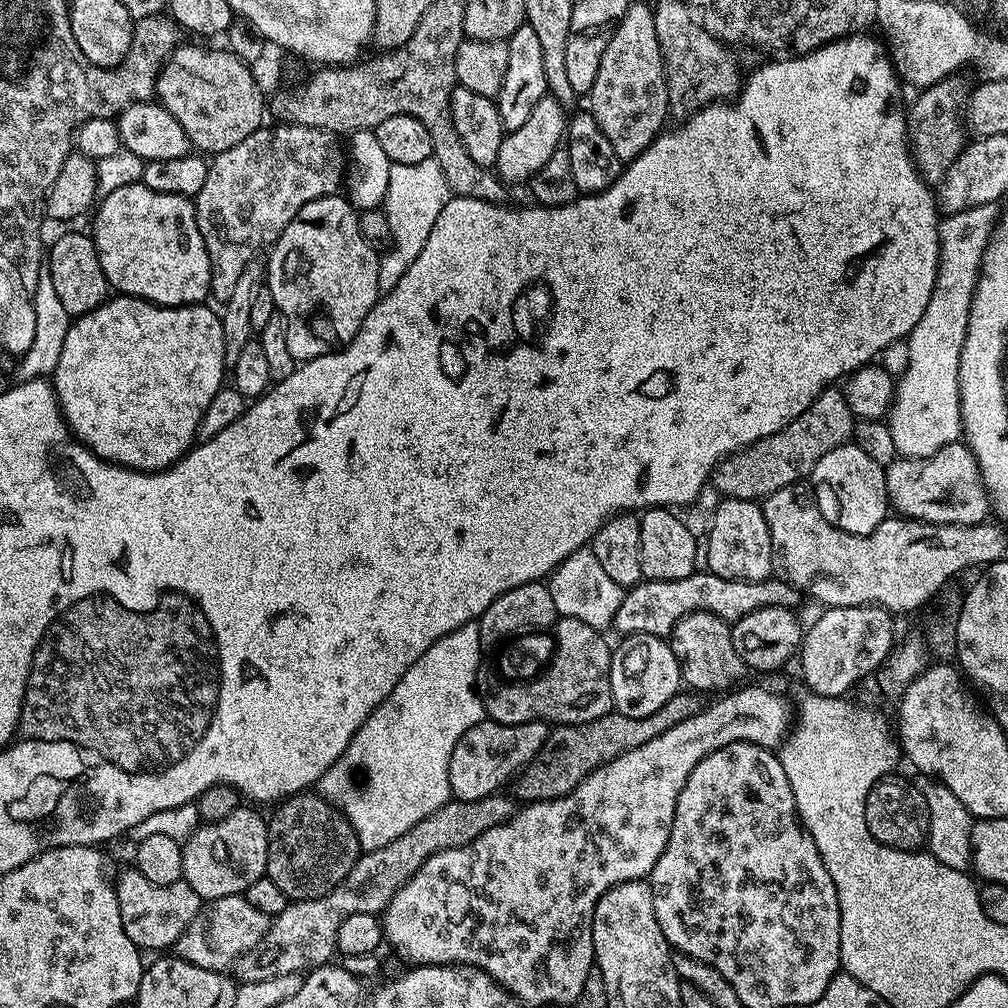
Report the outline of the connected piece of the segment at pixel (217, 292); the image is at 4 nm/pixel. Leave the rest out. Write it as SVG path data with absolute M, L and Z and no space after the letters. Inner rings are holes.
M287 122L275 126L277 128L261 126L254 134L250 134L250 138L242 138L238 146L215 153L208 165L206 183L194 198L198 230L202 234L202 242L206 242L206 254L210 254L210 296L213 301L223 302L230 298L230 294L234 294L242 270L246 270L251 260L257 259L256 251L268 231L280 233L306 202L319 196L333 195L344 179L346 152L333 133Z

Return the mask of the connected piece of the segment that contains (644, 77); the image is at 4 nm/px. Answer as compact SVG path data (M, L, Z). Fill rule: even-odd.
M629 3L626 14L612 31L606 54L602 54L602 66L598 66L598 78L594 78L590 93L592 117L598 122L600 133L610 138L610 146L614 146L614 154L622 162L638 158L660 135L664 119L670 116L664 59L658 46L658 30L654 30L652 9L651 3Z

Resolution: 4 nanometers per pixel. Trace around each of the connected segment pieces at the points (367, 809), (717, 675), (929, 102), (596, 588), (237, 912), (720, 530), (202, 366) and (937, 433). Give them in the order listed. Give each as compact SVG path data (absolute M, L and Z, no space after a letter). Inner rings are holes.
M476 622L463 624L458 630L446 634L441 640L434 642L434 646L430 646L430 650L426 650L426 654L422 654L422 658L418 658L418 662L414 662L414 666L410 666L410 670L406 670L406 674L402 674L402 678L398 678L398 686L394 686L392 693L375 708L370 714L370 718L366 718L366 722L362 722L362 726L356 731L350 746L340 755L338 762L334 762L334 766L330 766L330 770L326 770L326 774L322 774L318 785L319 795L329 800L350 822L350 826L354 826L360 839L360 847L364 852L373 852L386 846L386 842L394 842L394 838L406 834L406 830L410 830L410 826L422 822L422 818L426 818L426 814L434 814L434 810L438 810L442 805L448 803L452 796L450 754L454 754L454 746L458 746L458 738L462 738L462 734L466 734L466 730L470 730L475 724L480 724L486 719L480 695L476 693L476 672L482 666L480 651L482 651L480 625Z
M709 612L686 614L672 627L670 643L674 654L682 662L682 680L689 689L701 694L716 691L719 693L721 690L739 685L743 681L740 679L746 675L742 658L738 658L738 650L734 650L729 621L714 614Z
M964 74L950 75L936 85L923 89L918 95L920 97L913 104L911 101L907 109L908 147L912 149L912 161L916 163L916 169L929 186L939 185L966 145L966 124L961 117L960 120L956 117L956 111L959 108L961 111L969 88L970 83Z
M585 546L570 554L570 558L566 558L550 573L546 583L550 598L554 598L554 606L560 616L578 618L578 622L586 622L586 626L601 630L613 627L625 589L620 588L618 582L606 575L598 558L594 558L591 547Z
M241 894L209 900L201 907L200 913L194 918L194 922L190 922L190 926L186 926L184 933L177 938L174 952L181 960L190 962L194 966L202 966L202 970L227 973L241 956L245 956L247 952L259 948L265 934L268 932L269 923L269 916L262 914L262 910L250 906L247 895Z
M756 500L719 501L712 525L708 528L708 549L702 556L708 559L707 571L718 574L718 578L758 582L769 579L774 572L774 553L770 526L766 526L763 507ZM773 568L773 572L772 572Z
M116 294L94 310L90 310L84 316L75 317L69 323L66 342L62 342L62 354L58 358L55 372L50 377L50 383L56 390L56 401L60 404L60 413L68 423L68 428L95 456L109 460L111 464L120 464L123 468L132 468L136 472L162 472L165 468L171 468L173 464L178 463L188 453L189 448L193 447L196 431L202 422L202 414L206 414L206 406L210 406L214 394L218 394L218 390L226 384L221 313L208 307L207 303L202 303L165 308L162 304L139 300L137 296Z
M996 204L970 206L966 210L947 213L940 221L940 261L938 262L938 278L934 282L934 294L930 294L930 302L926 302L926 310L918 326L907 336L910 362L906 370L894 384L892 407L886 417L890 430L890 438L894 438L894 450L897 457L906 460L930 458L942 450L942 446L950 446L961 439L964 419L960 413L960 359L962 346L968 333L970 306L974 298L976 283L980 277L980 263L984 261L984 251L988 249L988 241L998 223Z

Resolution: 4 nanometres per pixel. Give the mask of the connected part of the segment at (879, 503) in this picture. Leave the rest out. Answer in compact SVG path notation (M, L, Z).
M855 442L830 450L830 454L814 466L810 477L810 491L816 498L818 510L822 510L830 523L850 534L870 534L890 516L884 470L885 465L874 462L874 458L870 458L870 454Z

